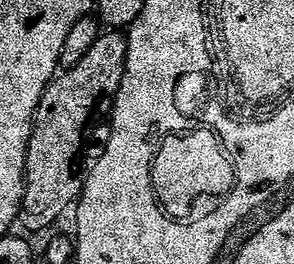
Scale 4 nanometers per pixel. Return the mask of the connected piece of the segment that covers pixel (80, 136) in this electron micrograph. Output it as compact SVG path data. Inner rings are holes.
M120 30L105 31L77 65L61 71L45 90L42 102L36 111L36 118L32 122L32 137L27 150L24 196L18 217L19 227L22 226L25 233L51 231L50 228L67 209L69 211L75 205L84 192L85 179L78 176L76 162L83 144L87 142L88 135L92 132L92 124L98 123L103 116L105 119L116 105L116 95L122 86L122 78L126 70L127 53L127 35Z

